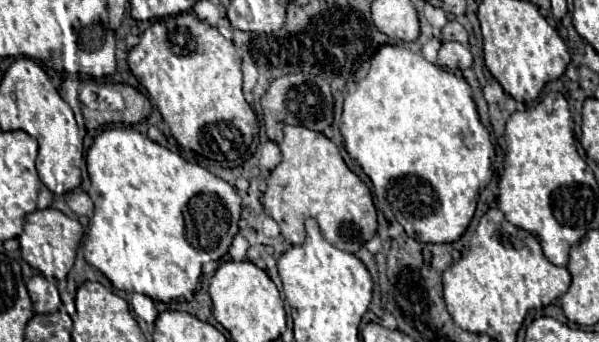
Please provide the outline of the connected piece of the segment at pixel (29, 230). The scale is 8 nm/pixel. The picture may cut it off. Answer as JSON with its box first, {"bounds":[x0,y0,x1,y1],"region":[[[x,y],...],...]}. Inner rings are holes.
{"bounds":[18,209,84,281],"region":[[[42,209],[42,211],[34,211],[30,215],[26,215],[24,219],[24,231],[18,237],[20,241],[20,251],[22,251],[22,259],[38,269],[48,281],[64,281],[68,271],[74,265],[74,257],[76,257],[76,249],[82,241],[84,229],[76,219],[66,217],[62,211],[58,209]]]}

